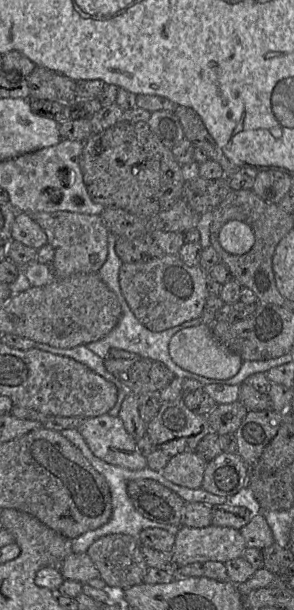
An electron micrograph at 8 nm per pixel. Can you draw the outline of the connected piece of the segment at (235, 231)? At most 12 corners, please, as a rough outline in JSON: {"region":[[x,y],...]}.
{"region":[[229,220],[218,240],[226,252],[243,255],[255,235],[245,222]]}

